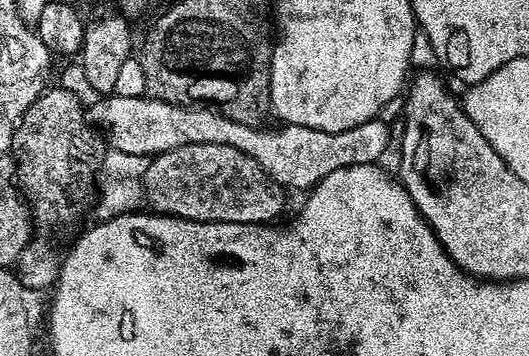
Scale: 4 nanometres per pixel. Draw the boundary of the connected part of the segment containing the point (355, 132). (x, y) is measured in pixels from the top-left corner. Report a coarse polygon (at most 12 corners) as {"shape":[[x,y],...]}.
{"shape":[[98,98],[87,114],[112,150],[152,157],[231,145],[280,187],[376,164],[381,117],[323,133],[243,125],[209,105]]}

